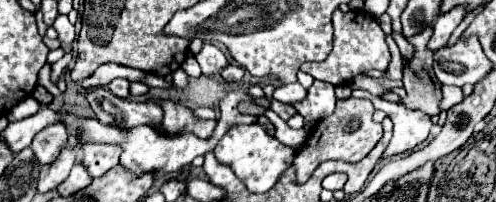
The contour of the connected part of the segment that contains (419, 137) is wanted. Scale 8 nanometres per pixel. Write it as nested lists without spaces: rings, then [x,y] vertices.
[[[361,89],[353,90],[352,97],[372,100],[374,108],[386,112],[388,118],[392,120],[394,136],[384,152],[384,158],[412,150],[428,138],[430,128],[432,128],[432,120],[428,114],[420,110],[408,110],[402,102],[388,102],[380,96],[374,96]]]

